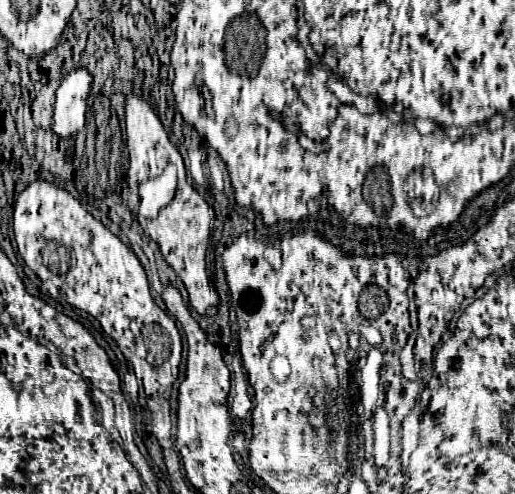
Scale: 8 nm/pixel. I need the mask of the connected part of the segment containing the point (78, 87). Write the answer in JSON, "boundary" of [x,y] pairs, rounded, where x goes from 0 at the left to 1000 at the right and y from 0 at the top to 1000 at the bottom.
{"boundary":[[[142,142],[118,162],[103,223],[103,267],[115,279],[134,279],[161,263],[169,194],[177,182],[177,154],[169,142]]]}

